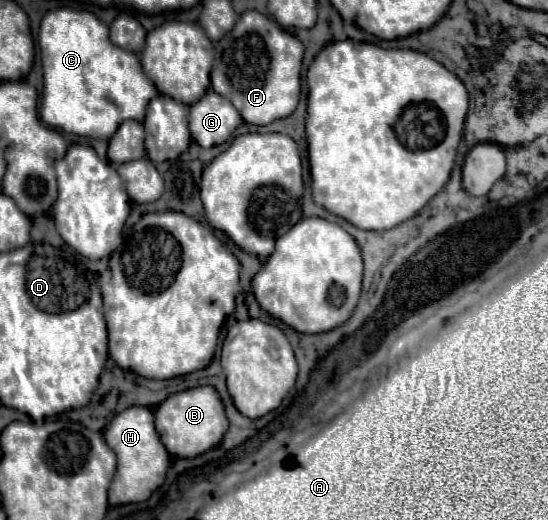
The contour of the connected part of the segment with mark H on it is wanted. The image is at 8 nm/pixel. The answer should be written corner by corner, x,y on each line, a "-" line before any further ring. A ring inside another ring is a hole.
131,406
109,422
103,436
107,446
117,454
117,472
109,488
109,504
145,502
163,484
169,468
169,452
165,452
165,446
155,432
153,412
149,408

